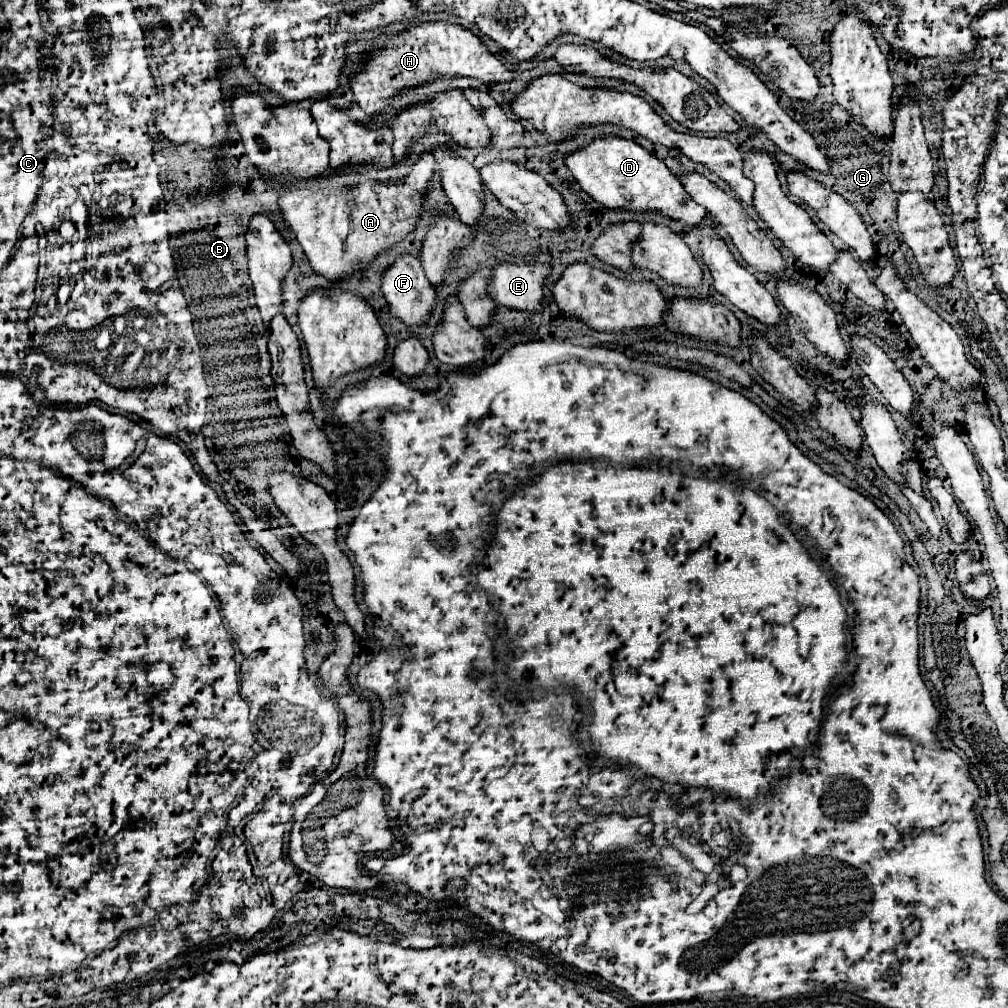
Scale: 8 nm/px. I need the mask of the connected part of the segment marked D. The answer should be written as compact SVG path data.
M621 136L595 138L587 146L567 154L565 166L571 170L579 186L605 208L661 210L663 214L681 220L687 226L699 224L705 216L705 208L691 200L677 176L671 174L671 170L655 154L647 152L635 140Z

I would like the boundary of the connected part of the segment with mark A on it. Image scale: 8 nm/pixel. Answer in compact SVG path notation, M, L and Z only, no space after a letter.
M423 152L411 166L411 172L393 182L369 180L361 172L355 172L359 176L355 186L329 188L327 176L301 180L299 188L281 190L279 210L283 222L295 232L297 242L303 246L313 270L329 282L337 282L355 270L363 270L373 256L413 232L421 196L429 188L433 170L433 158Z

